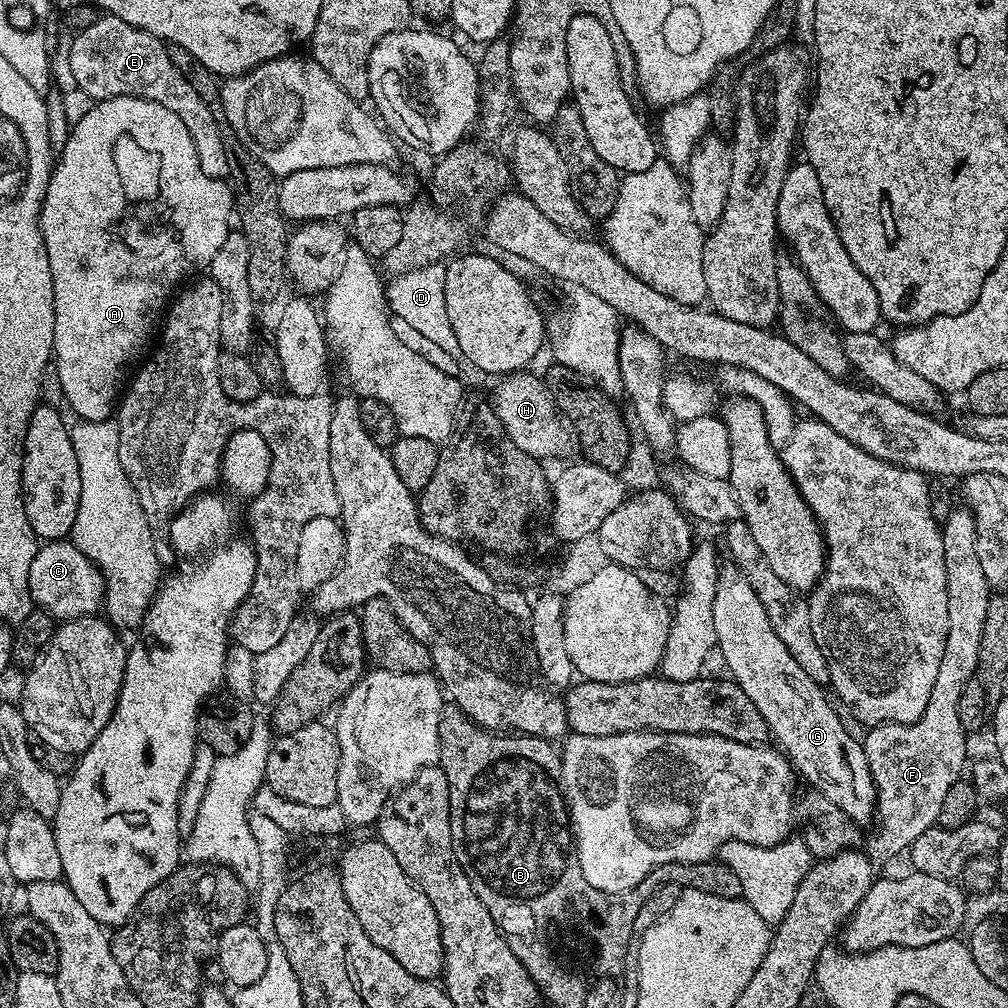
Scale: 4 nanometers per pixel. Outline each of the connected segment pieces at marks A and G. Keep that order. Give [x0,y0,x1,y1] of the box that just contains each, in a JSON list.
[[40,96,234,421],[714,562,876,824]]

